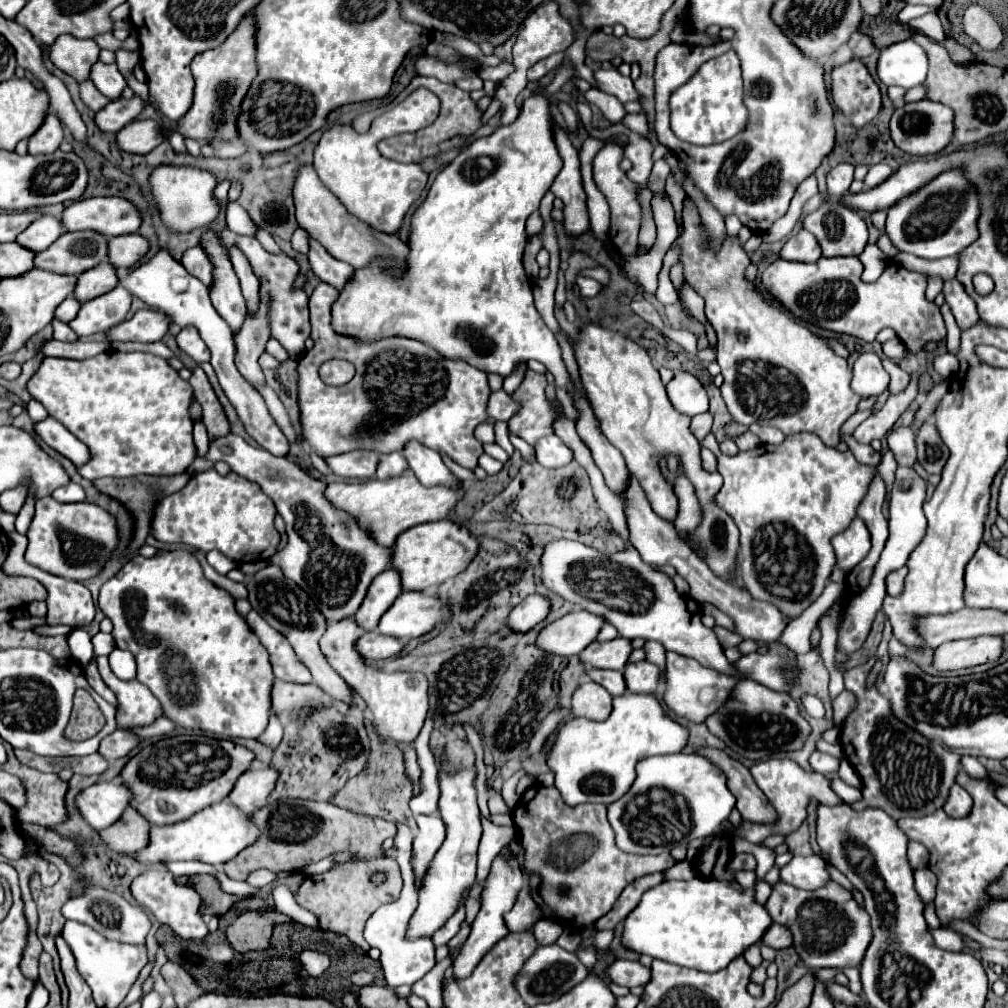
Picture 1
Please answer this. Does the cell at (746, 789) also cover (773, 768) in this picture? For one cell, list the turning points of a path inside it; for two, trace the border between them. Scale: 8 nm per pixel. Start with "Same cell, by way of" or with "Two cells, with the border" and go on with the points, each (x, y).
Two cells, with the border (743, 821), (755, 823), (756, 825), (774, 825), (775, 822), (778, 822), (778, 814), (775, 807), (769, 802), (767, 795), (757, 786), (749, 769)

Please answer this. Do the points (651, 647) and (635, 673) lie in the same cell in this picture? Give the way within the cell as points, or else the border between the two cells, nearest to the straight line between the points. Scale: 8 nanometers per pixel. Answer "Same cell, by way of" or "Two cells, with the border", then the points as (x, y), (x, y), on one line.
Two cells, with the border (646, 659), (659, 667), (659, 688)

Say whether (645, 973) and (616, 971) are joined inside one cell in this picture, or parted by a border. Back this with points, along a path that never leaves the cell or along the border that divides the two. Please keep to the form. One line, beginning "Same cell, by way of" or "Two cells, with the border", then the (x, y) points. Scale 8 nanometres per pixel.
Same cell, by way of (622, 967)

